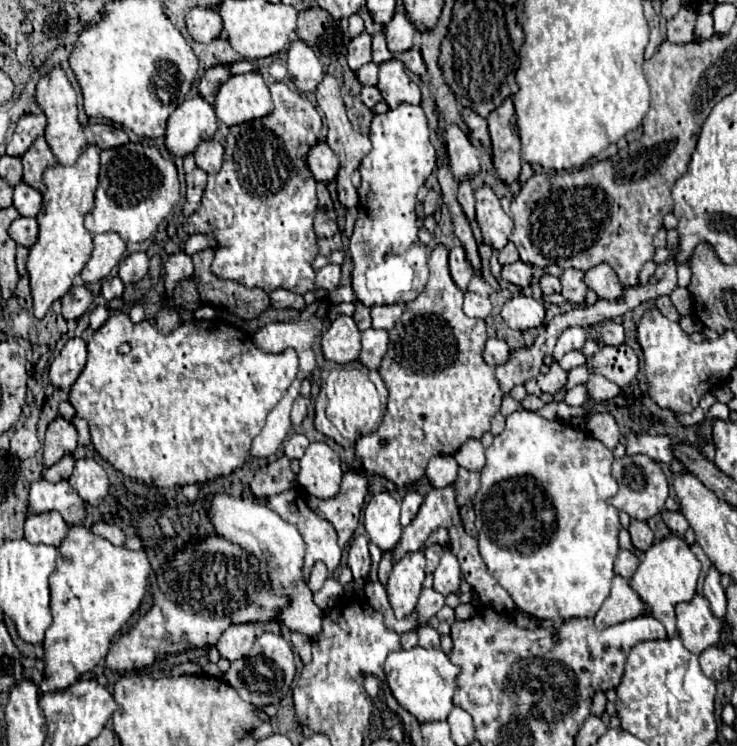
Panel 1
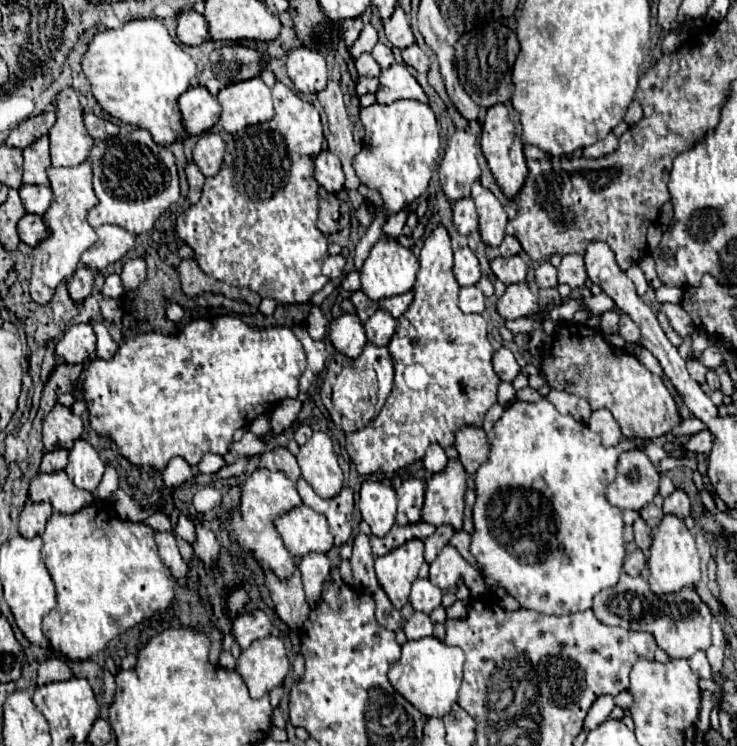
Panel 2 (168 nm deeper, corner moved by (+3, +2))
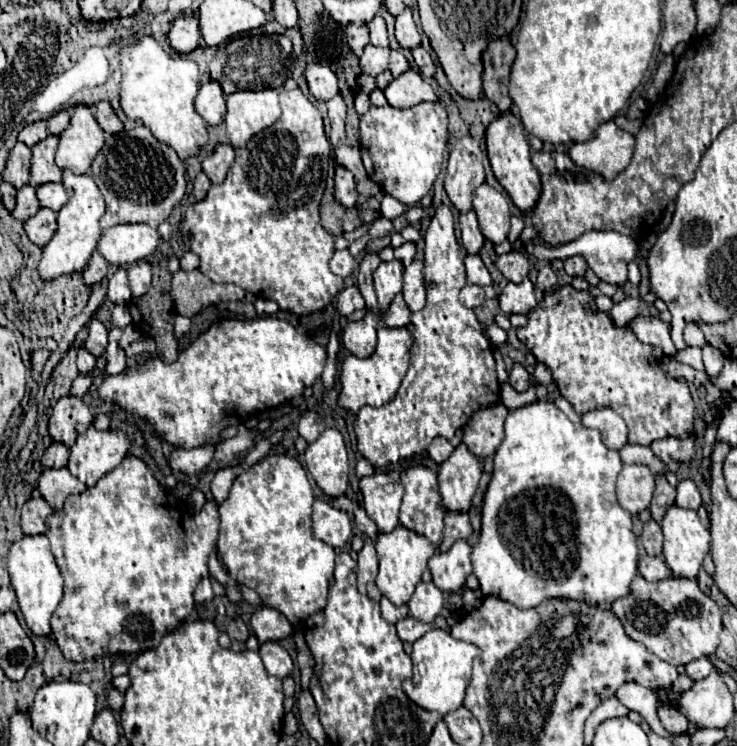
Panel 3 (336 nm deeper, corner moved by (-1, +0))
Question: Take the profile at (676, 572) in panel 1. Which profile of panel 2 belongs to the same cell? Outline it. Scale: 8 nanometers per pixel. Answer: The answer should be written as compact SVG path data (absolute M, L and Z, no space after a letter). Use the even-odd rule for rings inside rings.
M666 514L658 526L658 532L652 540L650 550L646 552L646 566L648 566L648 586L652 594L664 596L680 592L684 586L696 586L700 580L700 556L696 552L694 536L684 526L684 522L672 514Z

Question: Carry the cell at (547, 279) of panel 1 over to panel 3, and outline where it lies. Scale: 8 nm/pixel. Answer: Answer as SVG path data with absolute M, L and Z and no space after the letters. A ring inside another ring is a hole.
M544 266L544 268L538 272L538 282L536 282L536 286L538 286L542 292L548 292L548 290L552 290L552 288L556 286L556 274L554 274L554 270L552 270L550 266Z

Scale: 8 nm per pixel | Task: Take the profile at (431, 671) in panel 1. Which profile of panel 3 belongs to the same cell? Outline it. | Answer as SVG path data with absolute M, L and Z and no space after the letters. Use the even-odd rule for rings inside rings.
M432 628L420 640L414 642L412 662L414 662L414 678L402 684L406 696L416 702L420 708L434 710L440 716L456 710L464 702L464 692L472 676L472 662L480 654L480 648L474 644L456 640L448 630Z

